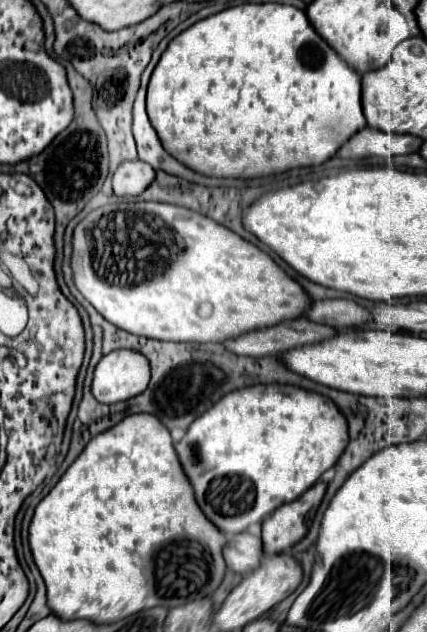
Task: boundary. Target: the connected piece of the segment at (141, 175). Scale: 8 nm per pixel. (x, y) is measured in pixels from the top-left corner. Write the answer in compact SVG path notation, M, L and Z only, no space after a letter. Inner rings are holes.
M126 161L116 169L112 187L118 197L136 197L150 187L150 181L154 181L154 169L150 165L144 161Z

